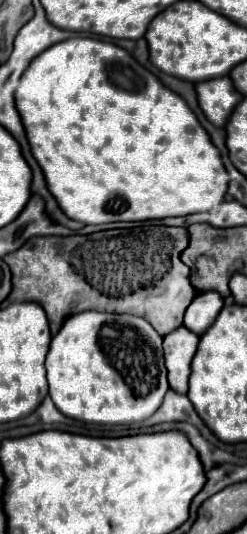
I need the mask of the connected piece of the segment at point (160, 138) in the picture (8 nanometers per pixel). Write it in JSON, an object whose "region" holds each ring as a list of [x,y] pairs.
{"region":[[[70,38],[64,42],[58,42],[38,54],[26,72],[20,78],[20,86],[16,88],[16,108],[22,116],[22,124],[26,128],[28,142],[32,146],[32,154],[38,160],[46,182],[48,190],[54,194],[58,200],[60,208],[64,214],[72,220],[84,222],[84,224],[104,224],[104,222],[124,222],[124,220],[160,220],[168,216],[188,216],[204,210],[212,210],[212,206],[218,206],[228,190],[228,172],[224,164],[220,162],[220,152],[216,146],[212,146],[212,140],[208,138],[208,132],[202,128],[198,122],[196,114],[190,110],[186,100],[166,88],[150,70],[146,70],[130,52],[124,48],[112,44],[112,42],[102,42],[96,38]]]}

